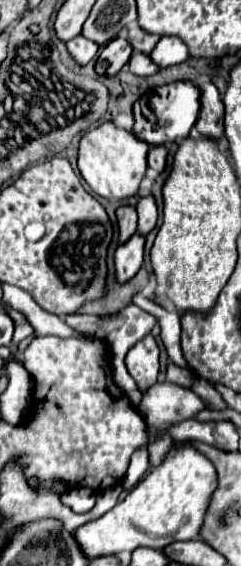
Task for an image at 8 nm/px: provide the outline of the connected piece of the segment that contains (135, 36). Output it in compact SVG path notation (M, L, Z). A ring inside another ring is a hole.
M132 24L132 26L130 26L130 30L128 30L128 42L132 44L134 52L150 54L150 52L154 50L154 46L156 46L156 42L158 42L158 40L160 40L158 36L152 36L152 34L142 32L136 24Z

